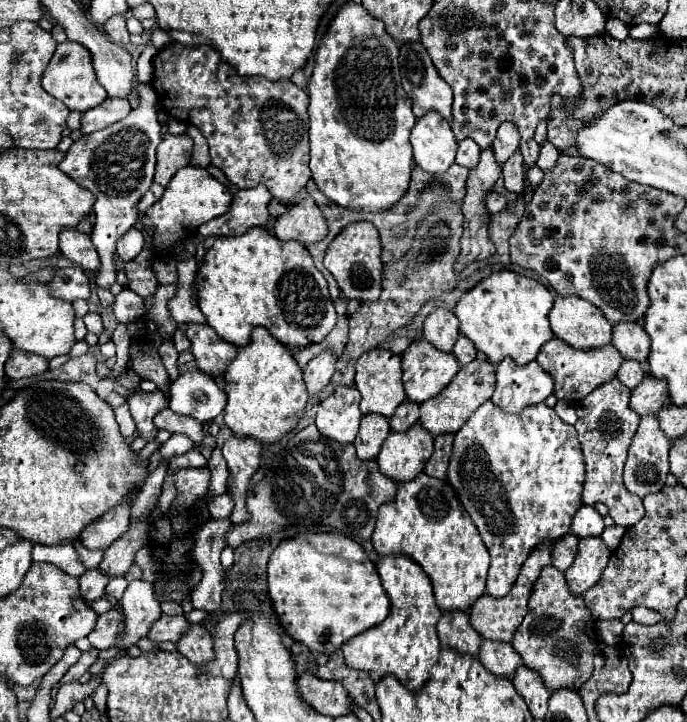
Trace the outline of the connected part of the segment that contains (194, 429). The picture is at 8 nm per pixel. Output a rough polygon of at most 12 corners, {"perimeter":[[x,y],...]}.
{"perimeter":[[169,407],[153,419],[157,429],[183,433],[193,443],[203,439],[203,425]]}

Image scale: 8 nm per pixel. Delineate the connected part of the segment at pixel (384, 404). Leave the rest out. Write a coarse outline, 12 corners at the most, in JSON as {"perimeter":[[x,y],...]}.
{"perimeter":[[377,347],[355,365],[361,413],[391,417],[407,399],[401,355]]}

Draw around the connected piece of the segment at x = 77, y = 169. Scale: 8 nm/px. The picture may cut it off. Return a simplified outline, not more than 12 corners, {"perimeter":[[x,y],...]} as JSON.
{"perimeter":[[157,93],[83,135],[59,169],[95,195],[95,283],[117,283],[117,241],[153,183]]}

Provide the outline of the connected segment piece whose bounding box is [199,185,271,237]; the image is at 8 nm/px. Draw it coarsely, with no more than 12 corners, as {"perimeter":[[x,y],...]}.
{"perimeter":[[267,187],[241,189],[199,235],[237,237],[269,219]]}

